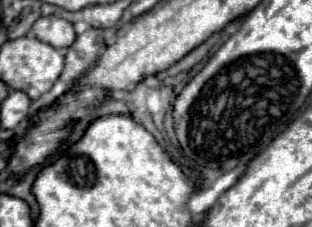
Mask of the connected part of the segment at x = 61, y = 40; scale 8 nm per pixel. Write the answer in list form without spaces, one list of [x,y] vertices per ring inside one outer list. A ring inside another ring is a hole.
[[[57,16],[39,18],[33,24],[33,34],[35,38],[39,38],[45,44],[51,44],[53,48],[69,48],[77,38],[73,24]]]

